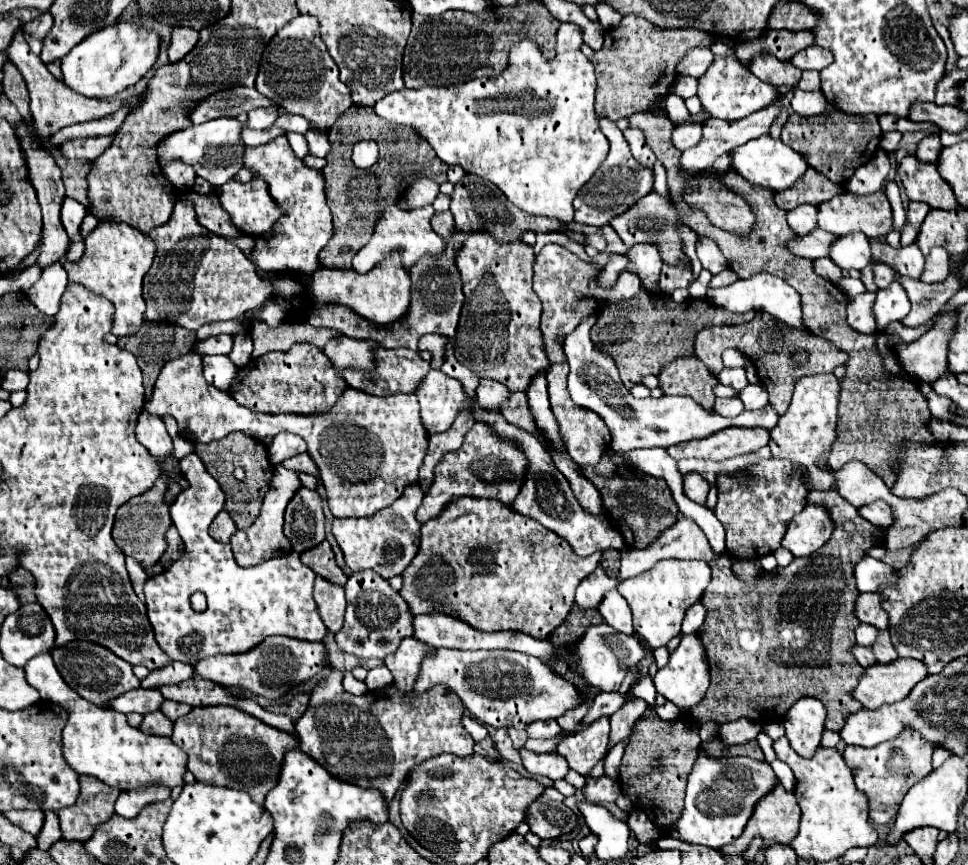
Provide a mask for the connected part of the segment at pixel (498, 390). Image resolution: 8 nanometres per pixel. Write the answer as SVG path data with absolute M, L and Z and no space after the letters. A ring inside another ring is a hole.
M480 379L480 385L476 389L476 397L478 397L478 405L484 411L492 411L492 413L502 413L502 403L508 401L508 389L504 385L500 385L498 381L492 379Z

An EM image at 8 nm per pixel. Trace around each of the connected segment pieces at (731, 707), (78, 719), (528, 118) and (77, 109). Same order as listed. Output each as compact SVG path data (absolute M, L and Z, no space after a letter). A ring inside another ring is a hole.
M810 491L806 503L822 505L830 513L830 519L834 521L832 537L814 555L796 557L788 567L784 567L776 585L768 585L768 589L744 589L744 585L736 581L730 569L730 555L724 555L710 565L712 581L700 599L700 603L706 607L706 619L698 631L698 637L702 639L706 649L712 681L700 705L692 709L692 717L700 723L706 723L710 719L722 719L722 723L728 723L746 717L758 721L760 725L766 725L772 721L782 721L790 705L794 705L800 697L816 697L828 711L826 729L840 731L846 725L846 719L862 709L862 703L856 701L852 695L854 687L864 675L864 667L852 653L856 645L854 629L860 625L858 617L854 617L856 599L860 595L860 591L854 587L854 567L858 565L858 561L864 559L868 549L878 545L878 535L884 529L860 517L848 501L842 501L836 495L836 491ZM776 619L782 619L780 627L774 627Z
M50 653L32 657L32 661L28 661L24 671L28 683L40 693L42 701L56 703L68 711L68 721L62 731L62 753L66 763L76 773L94 775L106 785L120 791L152 787L152 785L174 789L184 785L182 777L186 773L188 755L178 745L174 745L170 737L140 733L140 729L134 729L126 723L124 713L102 709L92 705L90 701L80 699L80 695L76 695L74 689L70 689L56 671Z
M560 23L554 59L542 57L536 45L526 39L512 47L508 69L492 79L472 79L454 87L400 89L380 99L374 111L390 123L412 127L434 147L444 163L460 165L466 173L492 181L522 211L568 223L572 221L572 201L578 189L598 171L608 155L608 139L602 135L594 111L594 65L582 53L582 45L582 27Z
M18 29L12 37L12 43L8 45L8 57L10 61L18 67L18 71L22 73L28 91L30 91L30 115L32 115L32 125L30 125L30 133L32 133L32 143L34 145L42 145L42 141L56 133L62 127L74 125L74 123L82 123L82 121L92 121L96 117L106 117L108 113L114 113L116 109L122 107L122 101L92 101L88 97L80 97L78 93L72 93L68 87L64 87L62 81L54 79L50 75L50 71L46 69L46 65L40 61L40 57L36 57L26 39L22 29Z

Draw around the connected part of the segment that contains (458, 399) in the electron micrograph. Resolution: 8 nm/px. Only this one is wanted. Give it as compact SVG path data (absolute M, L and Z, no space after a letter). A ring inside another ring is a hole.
M430 369L418 385L416 395L422 409L422 423L428 433L448 431L466 399L460 381L434 369Z

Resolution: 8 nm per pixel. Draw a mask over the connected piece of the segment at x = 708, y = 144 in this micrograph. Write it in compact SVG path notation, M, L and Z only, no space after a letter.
M776 99L772 105L768 105L768 107L760 109L760 111L756 111L756 113L750 113L748 117L736 119L736 121L722 121L722 119L712 119L712 117L710 117L710 119L704 123L704 129L702 129L702 133L704 133L702 141L700 141L696 147L686 149L686 151L682 153L682 161L680 161L682 169L686 169L688 173L696 173L696 171L702 171L702 169L710 169L710 167L714 165L716 157L720 157L720 155L724 155L724 153L728 153L728 151L732 151L732 149L744 145L746 141L750 141L750 139L754 139L754 137L760 137L760 135L768 133L770 125L774 123L774 119L776 119L780 113L782 113L782 103L780 103L780 99Z

